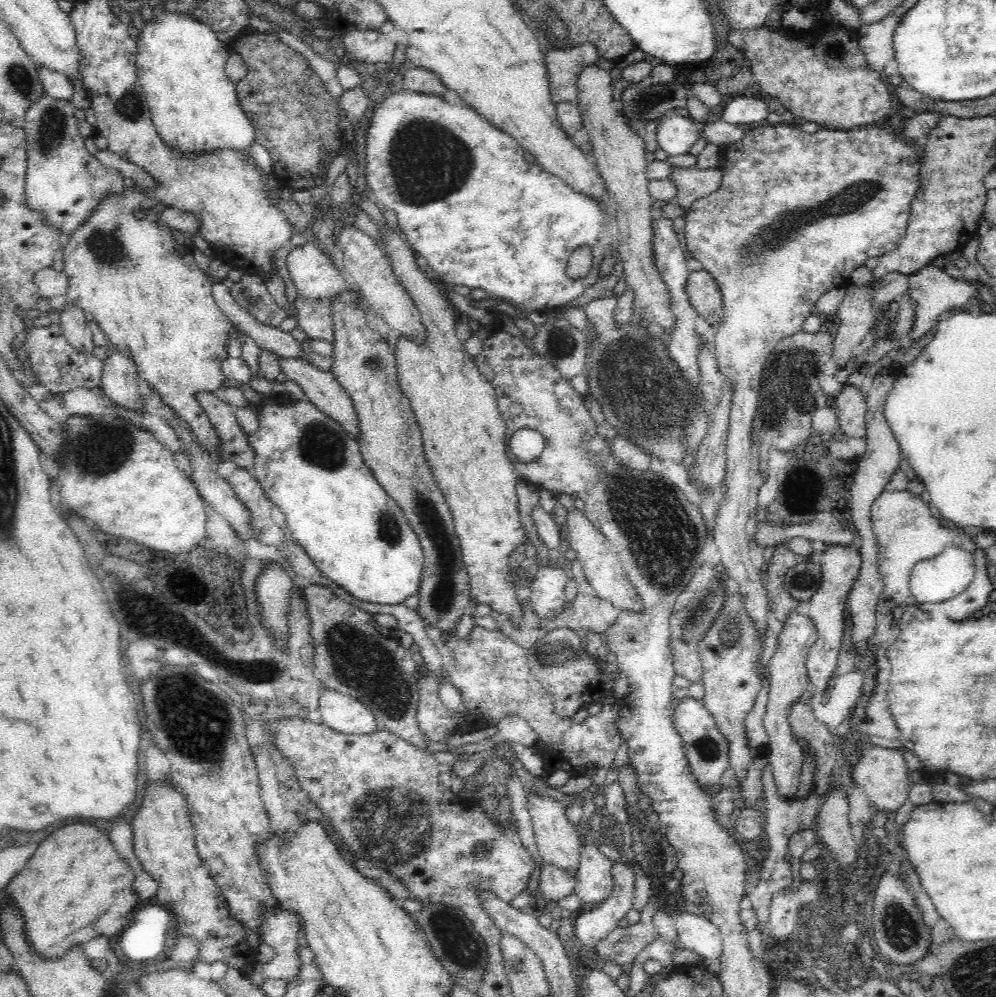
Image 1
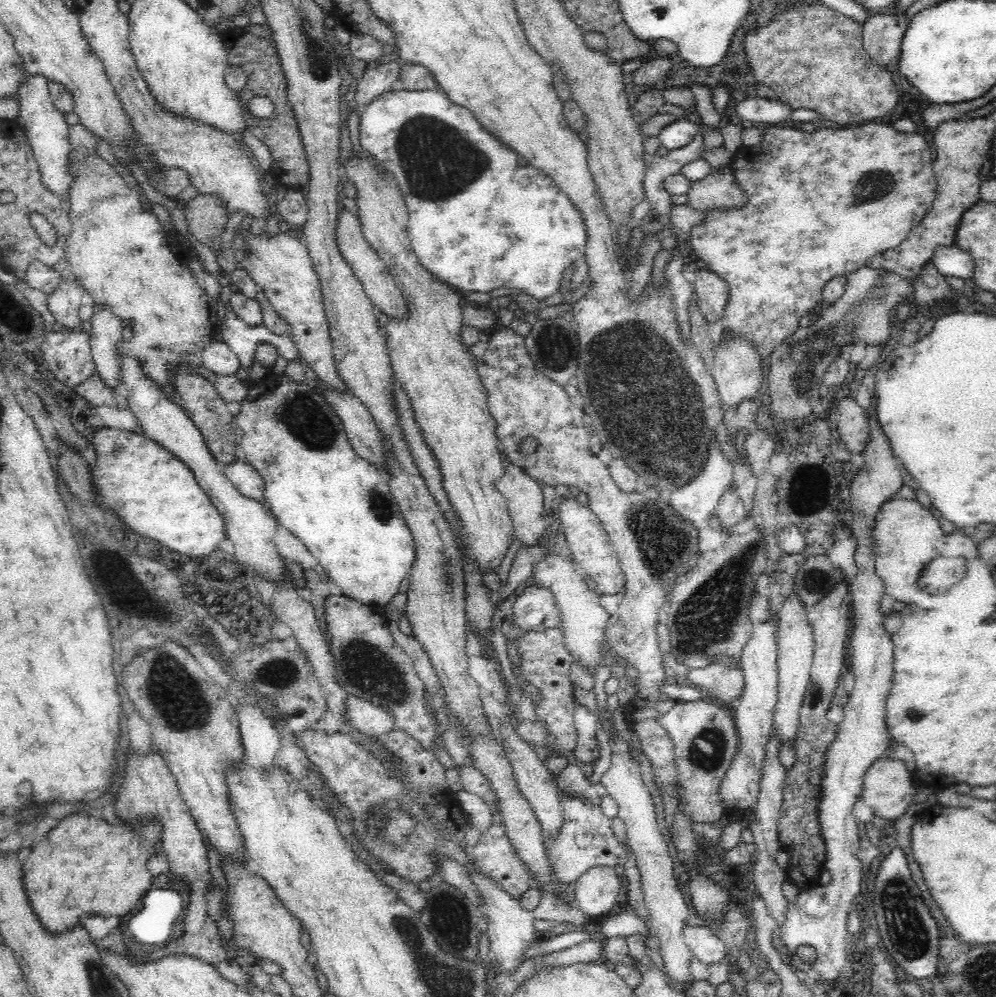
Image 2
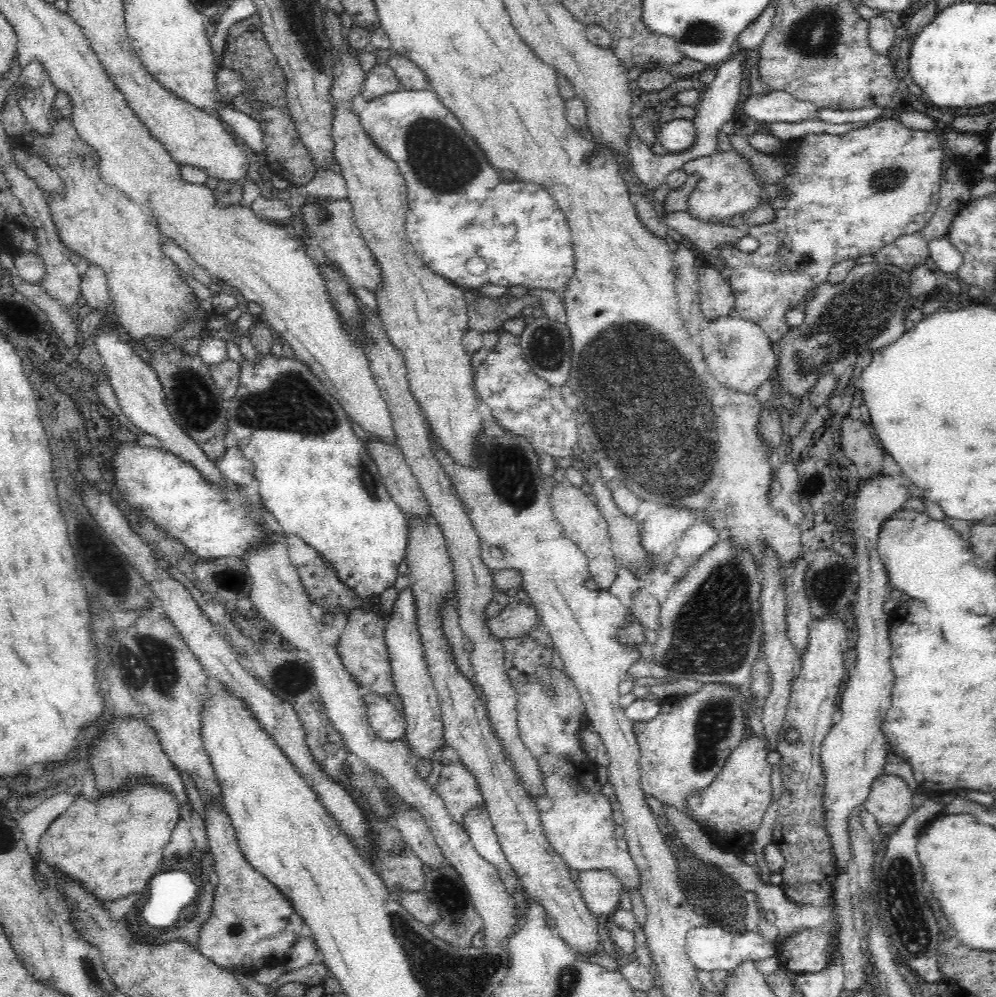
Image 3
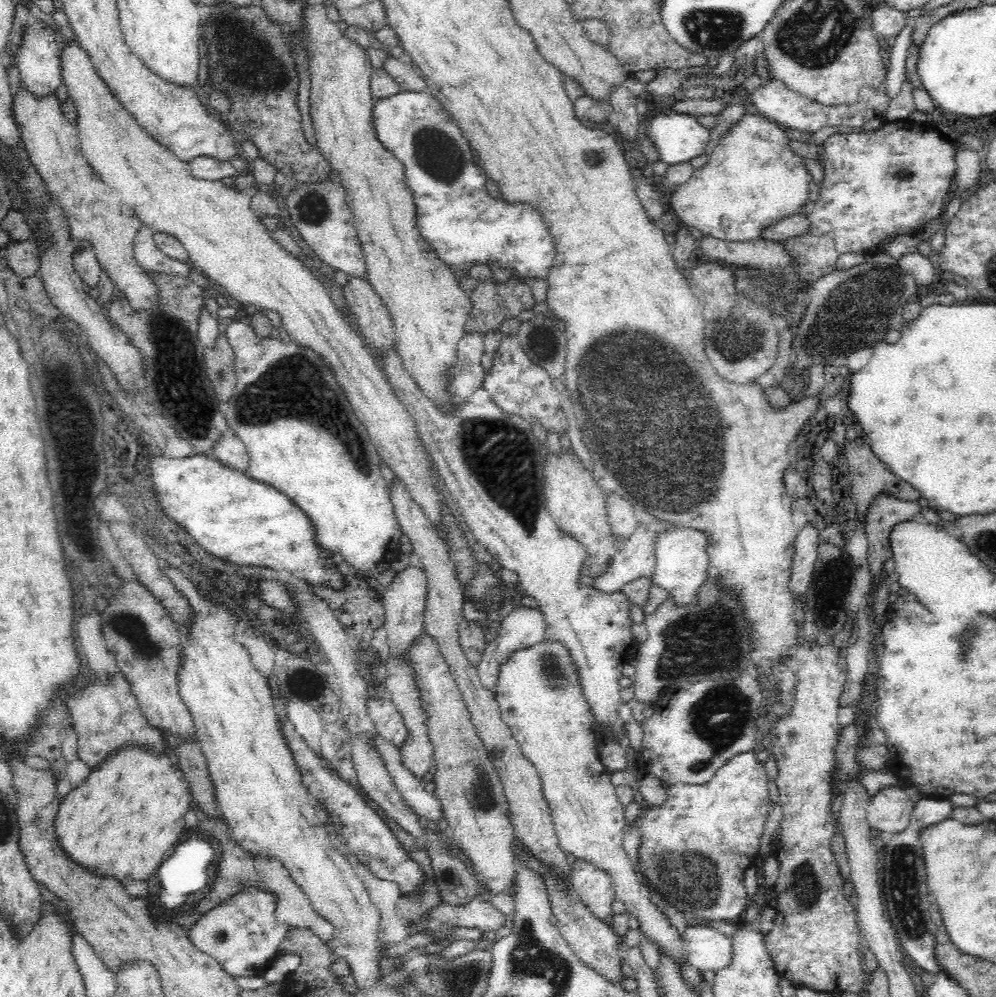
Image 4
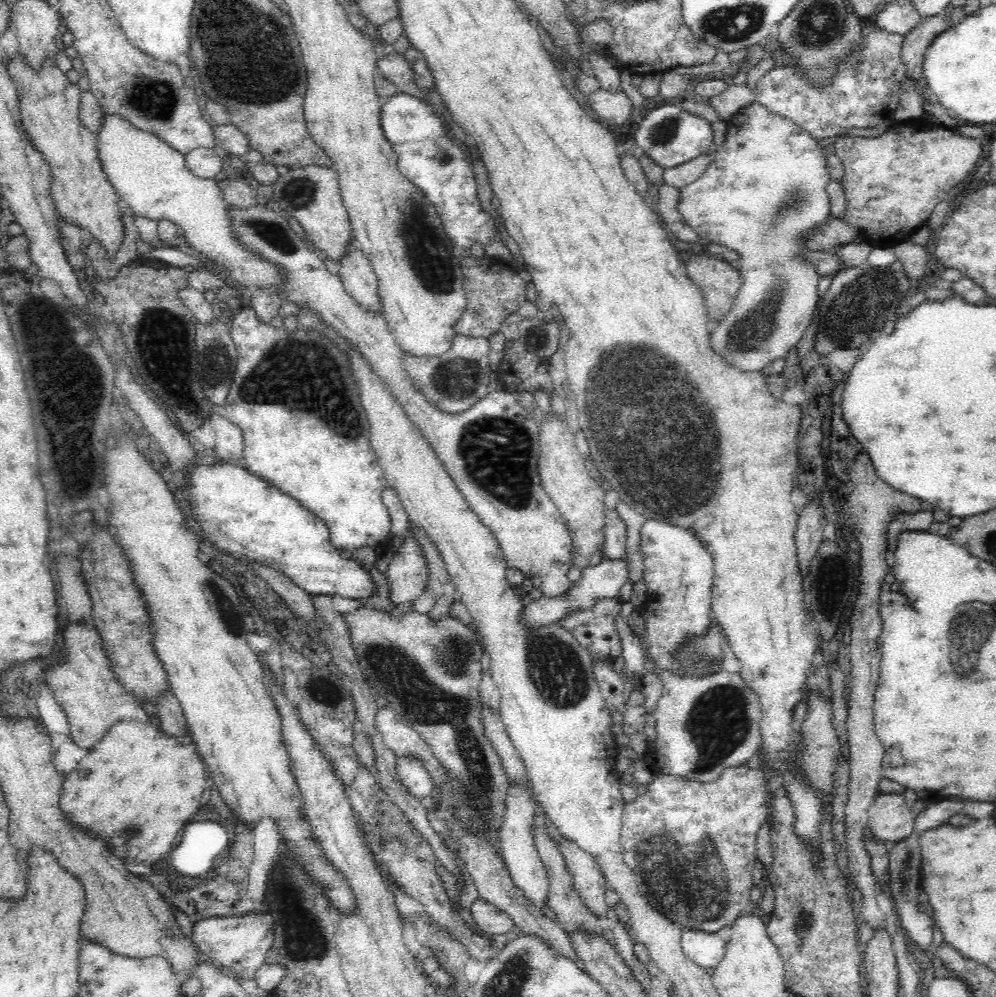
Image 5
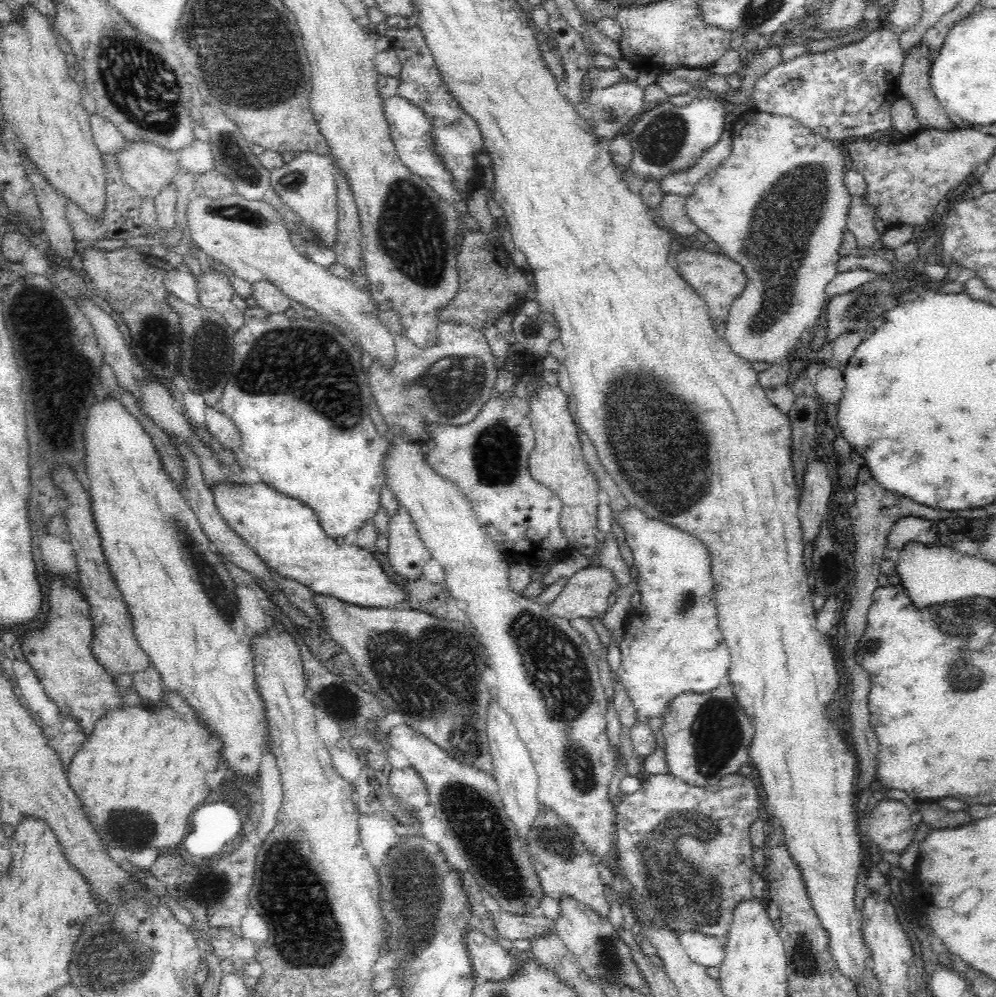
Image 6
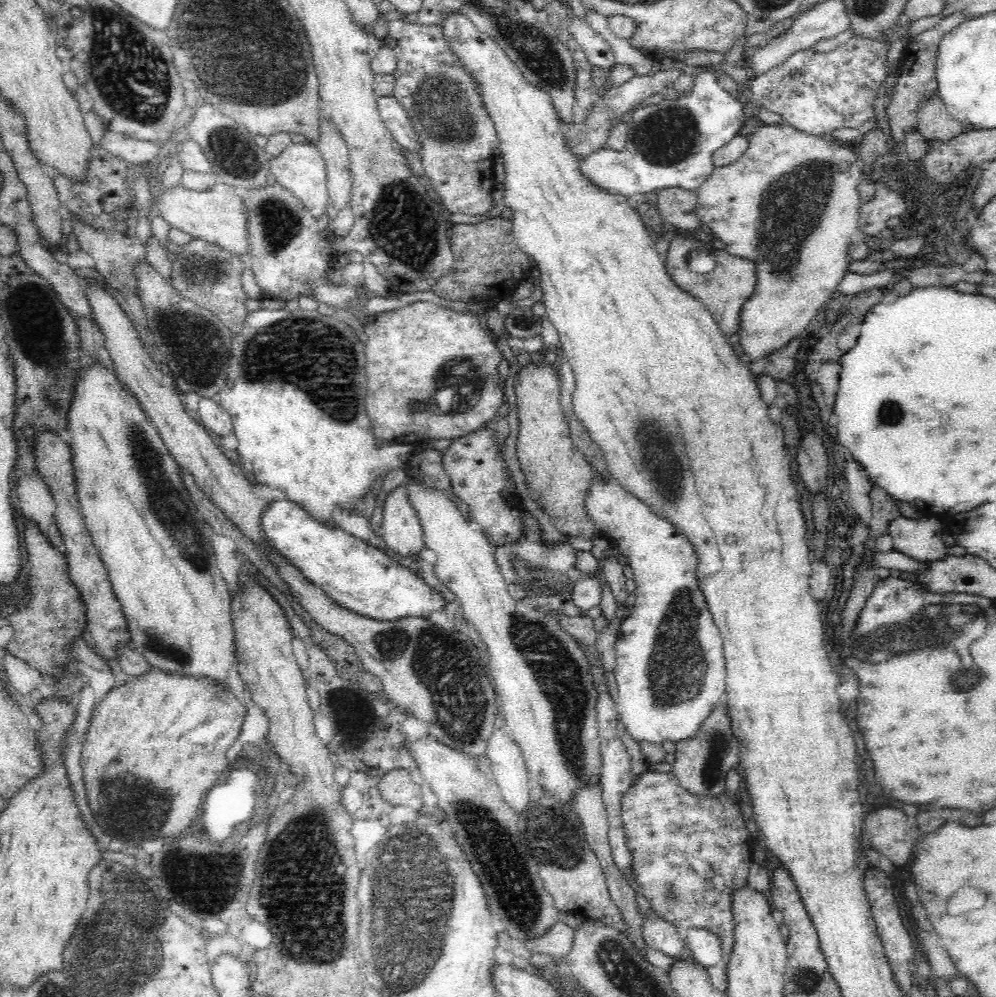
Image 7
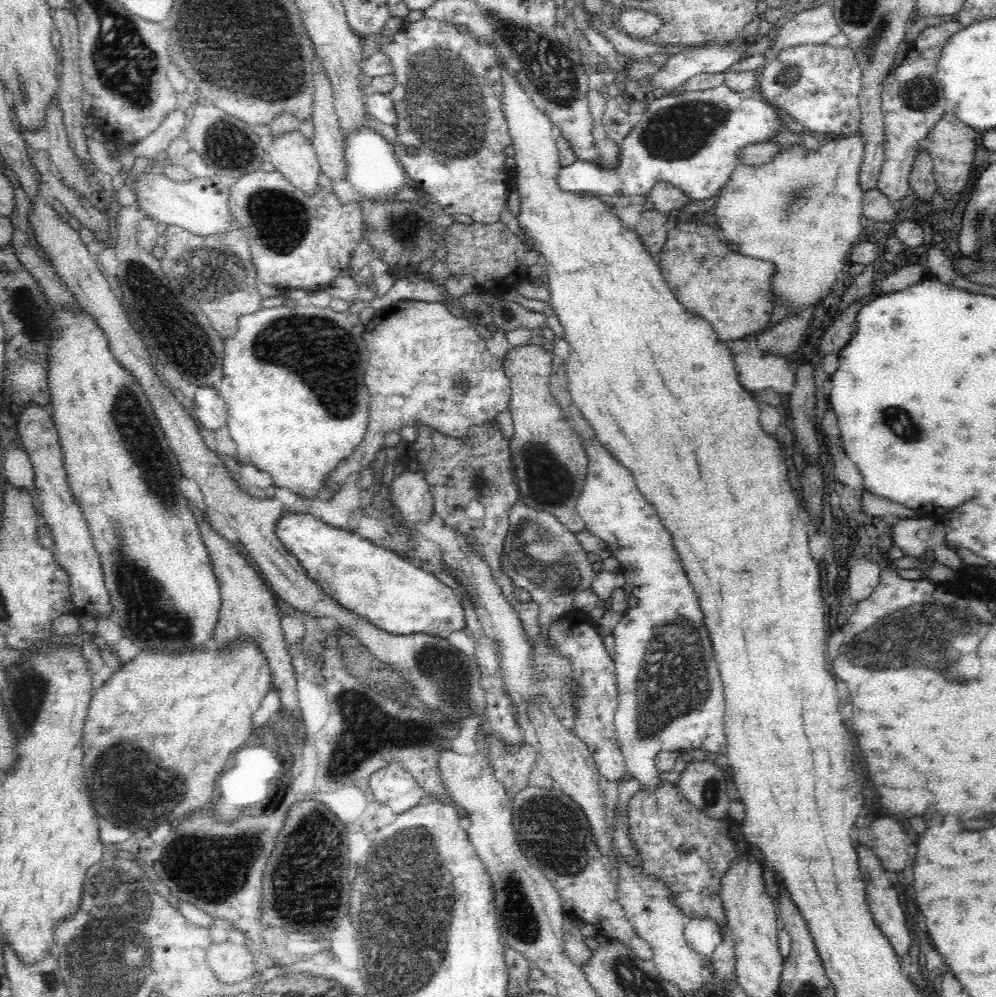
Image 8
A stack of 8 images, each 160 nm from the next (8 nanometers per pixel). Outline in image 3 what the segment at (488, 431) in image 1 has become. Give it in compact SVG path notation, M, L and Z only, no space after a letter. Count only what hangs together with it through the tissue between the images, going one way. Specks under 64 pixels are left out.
M325 9L324 20L326 36L332 42L333 50L340 52L338 56L340 56L340 62L344 66L342 76L336 78L331 85L331 98L336 104L336 114L333 114L331 129L331 135L335 142L333 150L335 162L340 167L341 175L347 184L348 202L353 209L355 225L359 228L363 239L382 269L382 284L375 290L377 310L381 316L381 322L385 326L385 333L389 337L390 344L402 353L409 380L409 389L412 397L417 400L430 433L437 438L438 442L441 442L441 448L453 457L457 464L474 466L476 464L476 438L482 433L483 418L479 408L477 408L474 368L471 365L472 355L466 352L462 342L464 333L469 329L467 327L465 291L460 287L452 286L452 282L448 282L448 279L442 275L432 272L418 258L409 243L405 229L405 218L408 212L408 189L404 177L397 168L397 164L370 141L361 124L358 124L359 118L352 114L352 98L356 94L360 94L358 90L360 90L360 86L363 86L365 72L358 66L359 62L356 62L348 54L348 48L351 46L348 46L349 42L342 38L340 16Z

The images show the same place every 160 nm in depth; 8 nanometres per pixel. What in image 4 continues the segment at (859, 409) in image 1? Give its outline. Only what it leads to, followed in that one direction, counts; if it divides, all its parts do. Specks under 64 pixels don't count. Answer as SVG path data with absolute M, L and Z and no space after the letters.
M865 436L856 437L852 440L846 439L843 452L850 465L851 474L853 475L851 497L857 506L857 516L861 522L864 523L866 508L868 508L868 504L876 498L876 493L878 492L887 492L900 500L923 502L918 490L914 490L911 484L904 482L899 476L896 476L886 464L874 455L870 443Z

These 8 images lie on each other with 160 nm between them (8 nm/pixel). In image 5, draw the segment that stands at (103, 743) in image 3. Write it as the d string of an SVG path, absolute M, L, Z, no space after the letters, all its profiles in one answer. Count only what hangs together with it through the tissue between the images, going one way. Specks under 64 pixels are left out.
M70 623L64 630L64 648L68 652L66 660L62 658L56 666L50 667L45 680L67 716L68 738L72 739L74 744L90 751L103 734L117 722L148 722L148 716L140 702L134 701L122 683L118 682L97 629Z

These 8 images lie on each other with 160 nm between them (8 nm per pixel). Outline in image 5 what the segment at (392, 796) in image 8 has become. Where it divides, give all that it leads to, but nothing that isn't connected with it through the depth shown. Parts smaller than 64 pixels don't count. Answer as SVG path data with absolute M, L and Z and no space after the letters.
M409 755L400 756L397 758L396 770L412 796L420 800L430 794L434 781L421 760L411 758Z

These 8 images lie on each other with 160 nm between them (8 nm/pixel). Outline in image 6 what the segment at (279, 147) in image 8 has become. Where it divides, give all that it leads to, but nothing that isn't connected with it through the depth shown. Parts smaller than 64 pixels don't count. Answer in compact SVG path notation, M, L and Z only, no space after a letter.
M303 152L294 157L288 163L283 164L282 168L271 170L270 172L270 187L274 190L276 195L282 199L282 203L299 214L302 219L301 222L311 232L313 236L319 238L322 246L331 249L336 244L337 240L337 224L338 224L338 194L336 190L335 181L336 168L333 165L333 159L330 156L320 156L315 152Z

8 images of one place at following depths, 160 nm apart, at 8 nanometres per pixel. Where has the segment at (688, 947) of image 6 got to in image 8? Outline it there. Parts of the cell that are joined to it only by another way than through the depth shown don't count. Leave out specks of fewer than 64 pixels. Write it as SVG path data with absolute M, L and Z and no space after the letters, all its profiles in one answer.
M695 917L685 926L685 940L690 949L693 949L703 960L712 957L716 948L721 944L720 927L714 921Z

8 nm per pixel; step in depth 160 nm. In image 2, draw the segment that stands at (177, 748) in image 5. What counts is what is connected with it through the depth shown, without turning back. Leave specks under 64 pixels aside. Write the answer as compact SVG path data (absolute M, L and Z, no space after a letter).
M76 813L64 818L58 828L54 828L38 846L34 846L30 858L23 862L23 888L38 920L50 933L60 934L72 926L80 925L82 914L102 918L118 917L120 920L126 914L130 916L150 890L152 876L146 862L155 855L154 844L161 840L161 830L162 825L156 818L144 822L142 830L134 830L130 826L112 826L102 818Z

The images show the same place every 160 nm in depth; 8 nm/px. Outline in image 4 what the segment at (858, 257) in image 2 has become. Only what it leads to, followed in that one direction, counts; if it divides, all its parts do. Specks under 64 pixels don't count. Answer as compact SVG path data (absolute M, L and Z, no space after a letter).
M910 119L884 122L878 129L868 132L850 129L847 134L834 133L822 143L822 151L822 182L817 184L820 194L812 202L814 208L809 207L801 213L808 219L808 232L778 240L792 257L796 280L789 280L789 274L774 274L757 266L750 266L748 278L756 289L761 287L762 283L766 284L766 287L777 284L777 288L782 288L785 283L808 285L834 272L840 255L858 253L866 256L879 252L898 236L916 234L925 223L936 219L940 214L943 200L950 188L950 180L954 178L957 170L956 145L933 124L916 125Z

